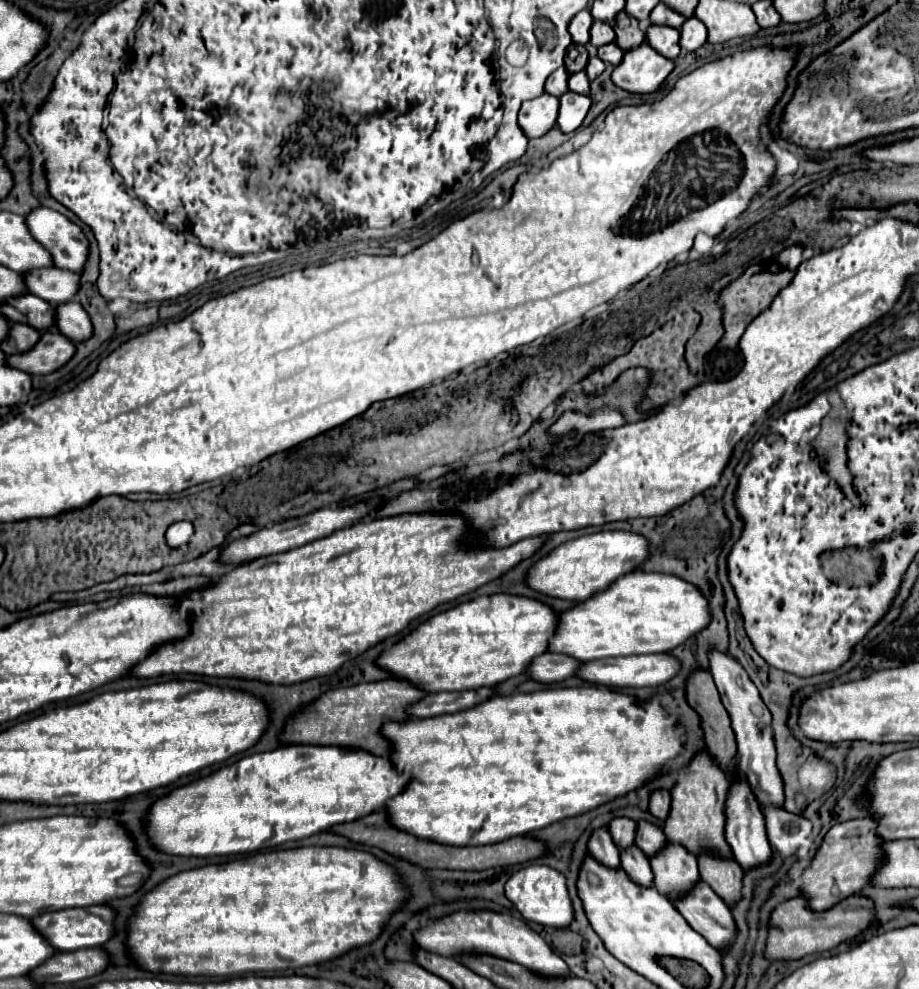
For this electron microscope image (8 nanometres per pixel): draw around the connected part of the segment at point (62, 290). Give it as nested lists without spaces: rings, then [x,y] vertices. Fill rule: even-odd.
[[[33,269],[33,273],[25,275],[25,285],[29,293],[49,301],[51,305],[63,305],[77,297],[77,289],[81,285],[79,273],[69,273],[65,269]]]

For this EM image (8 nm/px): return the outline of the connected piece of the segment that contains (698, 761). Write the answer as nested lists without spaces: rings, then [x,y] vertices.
[[[707,753],[693,757],[691,765],[685,769],[685,775],[677,779],[677,785],[671,789],[673,803],[663,831],[667,833],[669,843],[679,843],[695,857],[707,853],[711,857],[733,859],[733,851],[725,841],[725,801],[731,789],[729,777],[713,763]]]

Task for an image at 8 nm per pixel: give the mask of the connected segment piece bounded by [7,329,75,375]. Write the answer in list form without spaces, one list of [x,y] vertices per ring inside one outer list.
[[[53,329],[53,333],[49,331],[41,333],[39,343],[29,353],[9,355],[7,363],[31,375],[47,375],[67,365],[73,359],[73,355],[75,355],[75,343],[69,341],[57,329]]]

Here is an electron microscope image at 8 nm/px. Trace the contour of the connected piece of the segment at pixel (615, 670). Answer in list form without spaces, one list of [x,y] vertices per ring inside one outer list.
[[[657,653],[657,655],[633,655],[633,657],[609,657],[601,661],[587,661],[579,669],[579,677],[599,685],[613,685],[613,687],[657,687],[671,681],[681,669],[681,661],[671,653]]]

